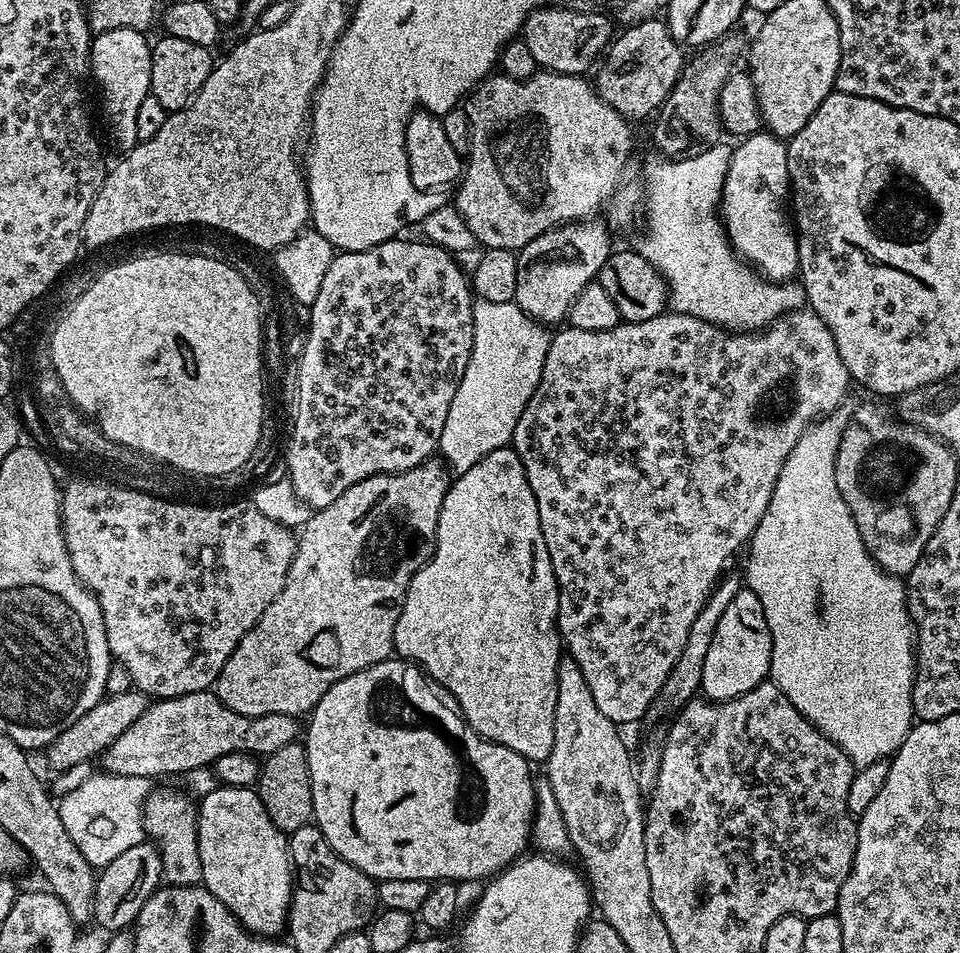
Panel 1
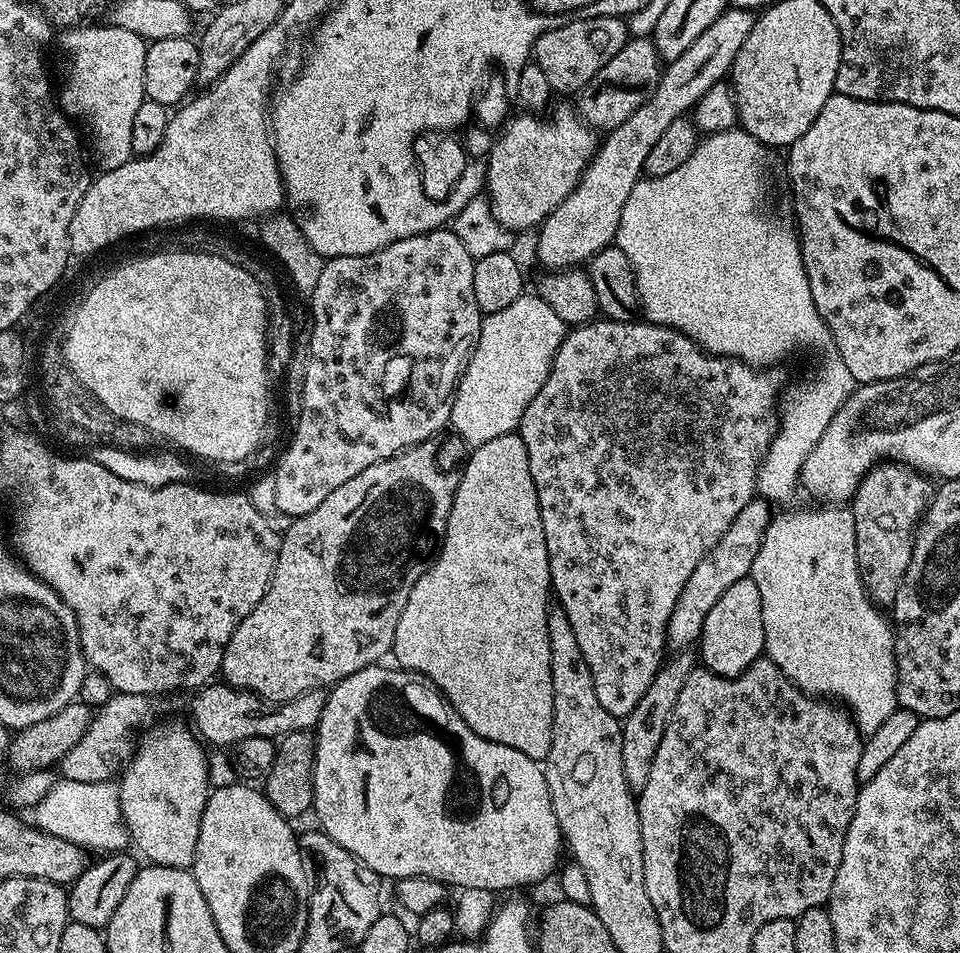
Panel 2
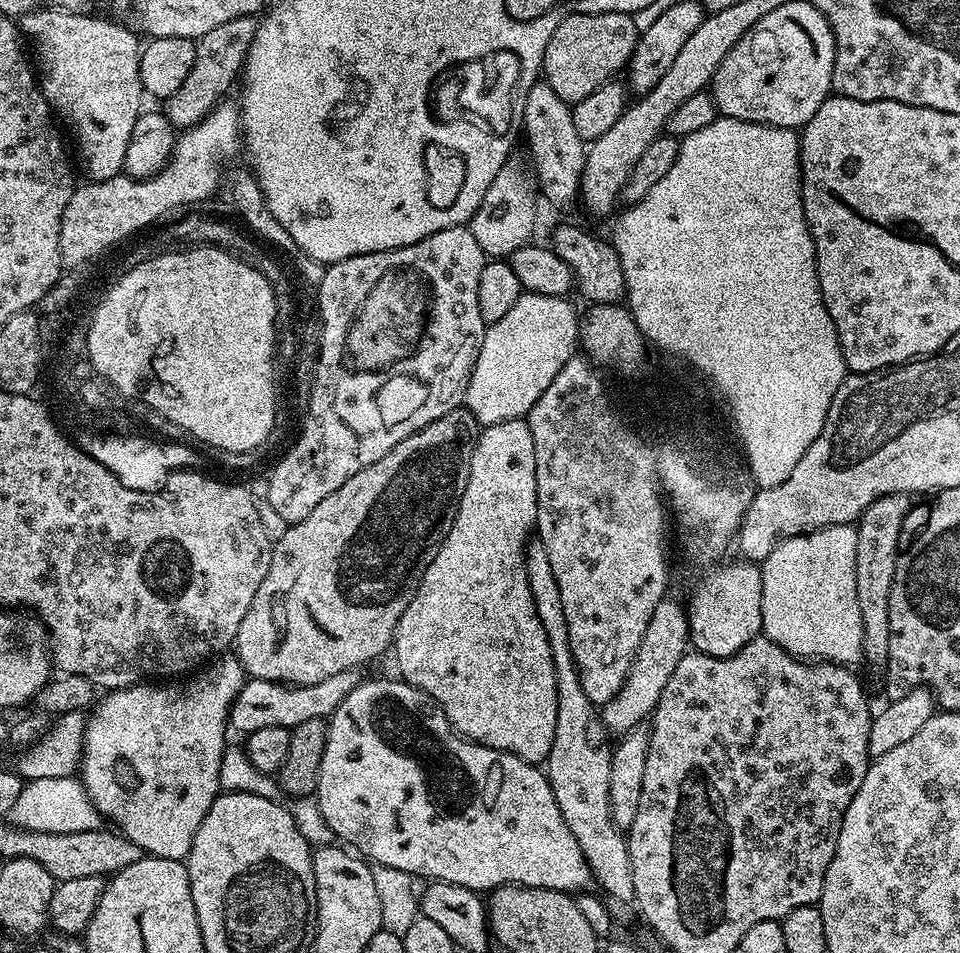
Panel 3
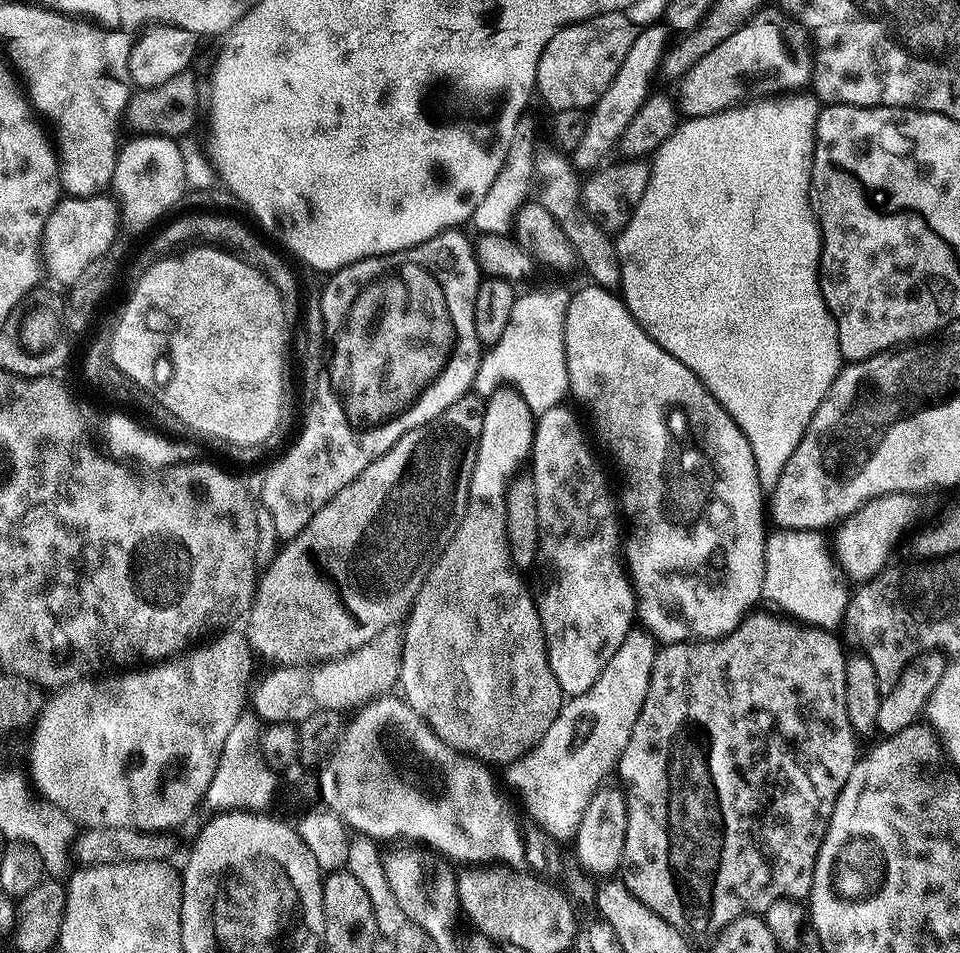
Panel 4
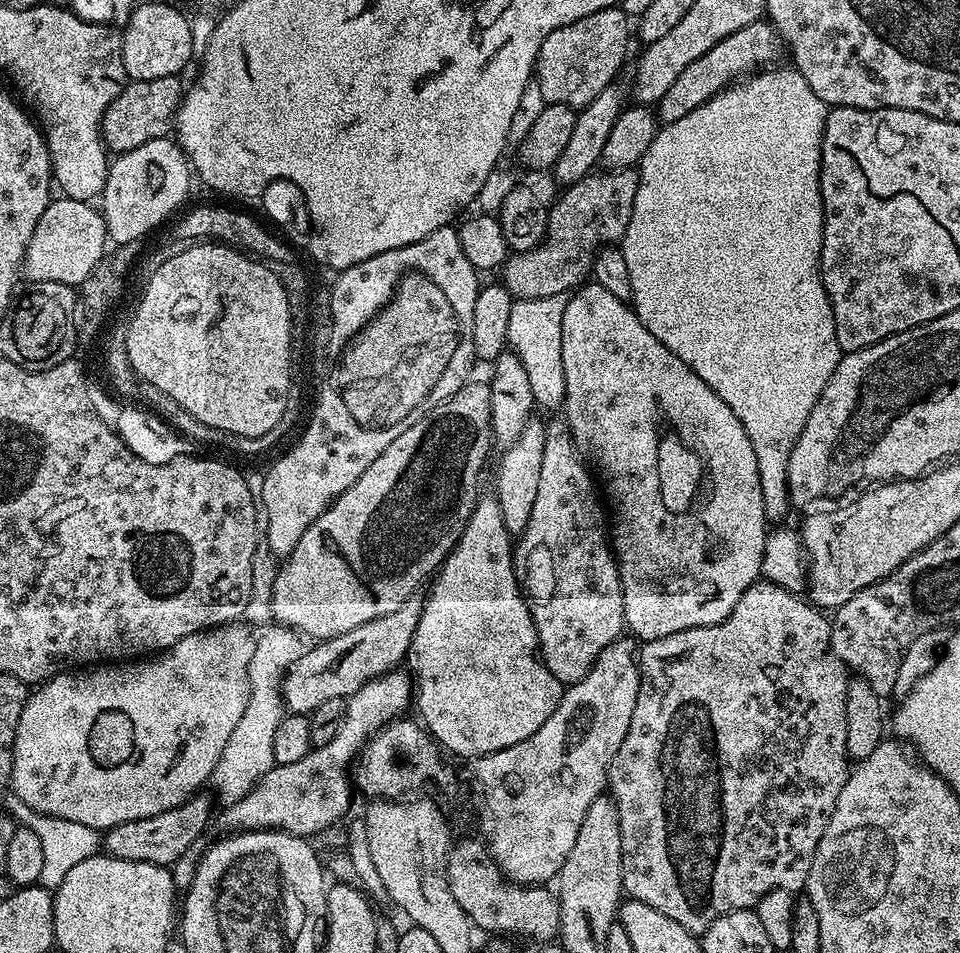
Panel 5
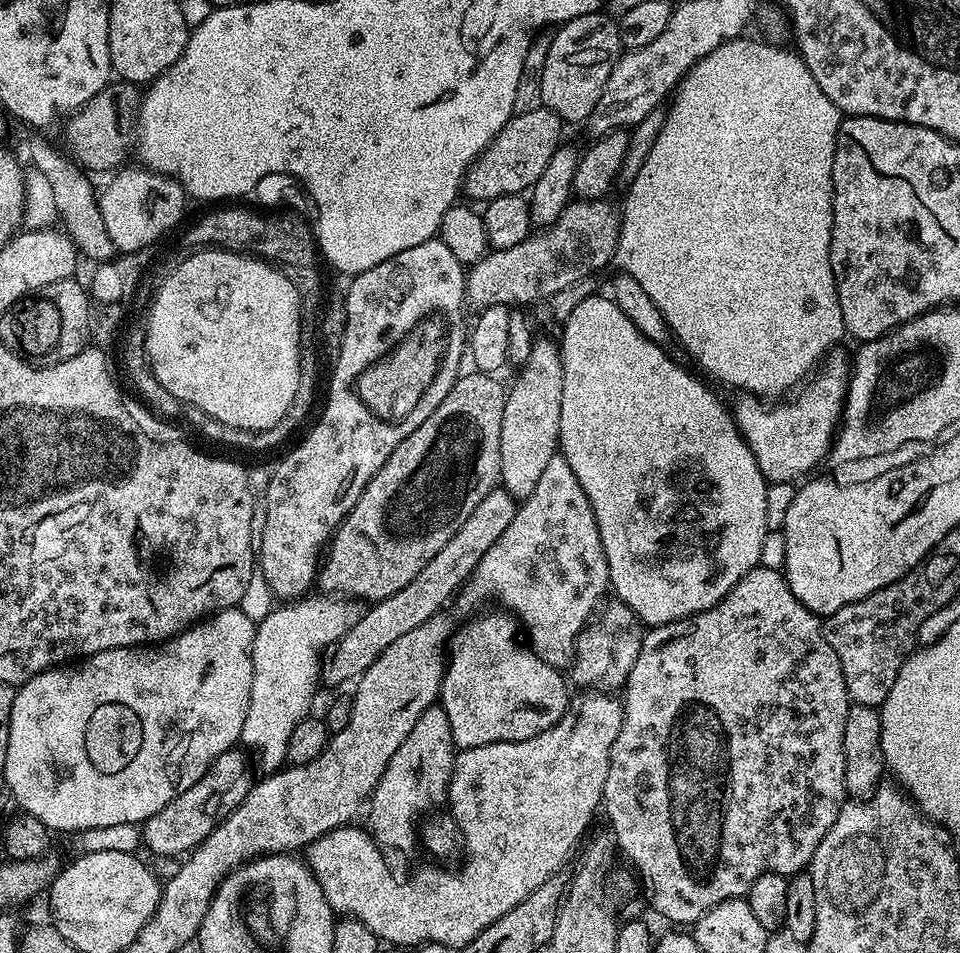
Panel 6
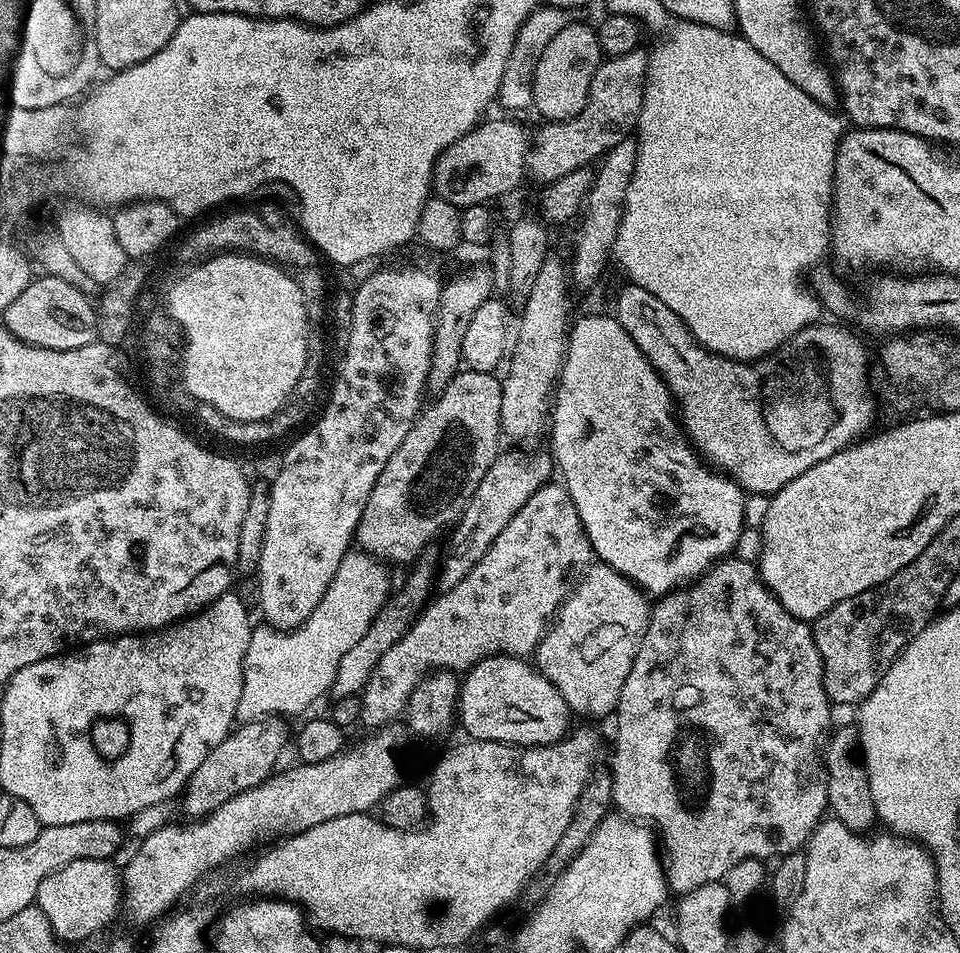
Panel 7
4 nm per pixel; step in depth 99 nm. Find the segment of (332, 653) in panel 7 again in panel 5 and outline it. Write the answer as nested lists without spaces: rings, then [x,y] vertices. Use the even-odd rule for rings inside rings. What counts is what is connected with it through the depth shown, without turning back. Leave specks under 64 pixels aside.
[[[261,631],[256,636],[254,658],[250,658],[248,671],[250,698],[246,702],[246,710],[242,710],[242,718],[238,718],[238,726],[234,726],[230,739],[222,750],[222,758],[218,758],[218,766],[212,772],[211,787],[216,787],[215,795],[218,800],[220,795],[221,805],[224,806],[246,798],[253,786],[277,765],[274,758],[274,734],[286,714],[282,681],[288,667],[302,655],[302,647],[300,648],[301,637],[295,631],[268,631]]]

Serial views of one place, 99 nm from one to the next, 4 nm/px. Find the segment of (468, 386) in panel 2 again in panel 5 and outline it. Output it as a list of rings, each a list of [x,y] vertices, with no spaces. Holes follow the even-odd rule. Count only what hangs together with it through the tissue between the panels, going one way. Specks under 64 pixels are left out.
[[[551,296],[533,300],[516,300],[510,310],[508,348],[516,353],[526,374],[530,374],[533,401],[544,408],[559,409],[564,403],[564,371],[562,370],[562,314],[566,314],[568,296]]]

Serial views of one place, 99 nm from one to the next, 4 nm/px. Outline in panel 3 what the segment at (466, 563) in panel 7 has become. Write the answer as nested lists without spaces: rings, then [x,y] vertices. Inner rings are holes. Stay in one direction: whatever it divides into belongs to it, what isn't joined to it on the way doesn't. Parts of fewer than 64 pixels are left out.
[[[355,671],[334,674],[317,684],[297,684],[289,686],[273,680],[245,679],[238,698],[232,704],[230,724],[241,734],[262,730],[262,726],[282,726],[291,730],[298,722],[307,722],[309,718],[323,720],[331,717],[332,711],[340,705],[342,698],[350,694],[358,683]]]

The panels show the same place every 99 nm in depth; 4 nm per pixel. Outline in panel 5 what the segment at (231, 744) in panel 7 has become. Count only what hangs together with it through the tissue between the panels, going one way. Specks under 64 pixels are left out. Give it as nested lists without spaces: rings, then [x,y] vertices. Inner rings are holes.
[[[197,794],[182,806],[169,812],[154,814],[150,818],[142,818],[134,822],[122,822],[118,826],[107,829],[102,836],[102,848],[107,855],[134,862],[150,862],[171,866],[176,863],[194,842],[205,834],[204,827],[208,824],[208,811],[212,808],[211,795]]]

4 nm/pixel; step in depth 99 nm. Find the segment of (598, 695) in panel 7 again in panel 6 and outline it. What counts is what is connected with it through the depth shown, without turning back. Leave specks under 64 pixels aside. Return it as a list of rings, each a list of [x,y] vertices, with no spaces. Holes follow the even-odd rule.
[[[612,602],[612,605],[606,608],[589,623],[588,627],[580,631],[580,637],[576,640],[576,651],[570,665],[573,680],[571,683],[581,684],[579,687],[584,690],[619,689],[628,679],[630,670],[638,658],[642,639],[640,621],[625,604]]]

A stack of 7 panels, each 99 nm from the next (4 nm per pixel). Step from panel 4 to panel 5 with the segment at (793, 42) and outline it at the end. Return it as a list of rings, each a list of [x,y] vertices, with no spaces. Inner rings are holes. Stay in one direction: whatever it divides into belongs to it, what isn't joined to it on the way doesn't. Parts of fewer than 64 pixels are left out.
[[[764,18],[755,20],[750,26],[742,26],[742,30],[736,30],[734,34],[722,38],[722,42],[710,46],[702,58],[694,58],[694,62],[690,62],[690,66],[686,66],[686,70],[682,70],[682,74],[674,79],[670,90],[662,94],[654,108],[659,123],[673,124],[678,122],[678,118],[686,118],[690,110],[698,110],[698,106],[737,83],[745,73],[752,74],[765,66],[775,65],[779,61],[776,59],[780,56],[780,48],[782,52],[776,29]]]

